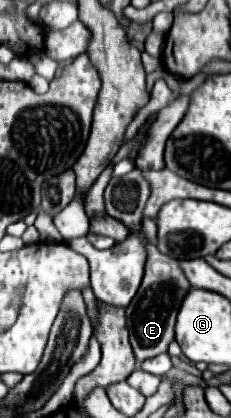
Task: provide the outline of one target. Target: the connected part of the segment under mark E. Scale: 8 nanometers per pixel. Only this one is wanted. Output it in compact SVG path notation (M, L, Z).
M147 244L147 262L145 262L145 276L139 286L137 296L131 300L127 308L127 326L131 334L133 354L137 364L167 352L169 344L175 340L175 320L181 308L183 298L191 290L191 284L181 270L179 262L171 256L165 256L157 250L157 246Z

